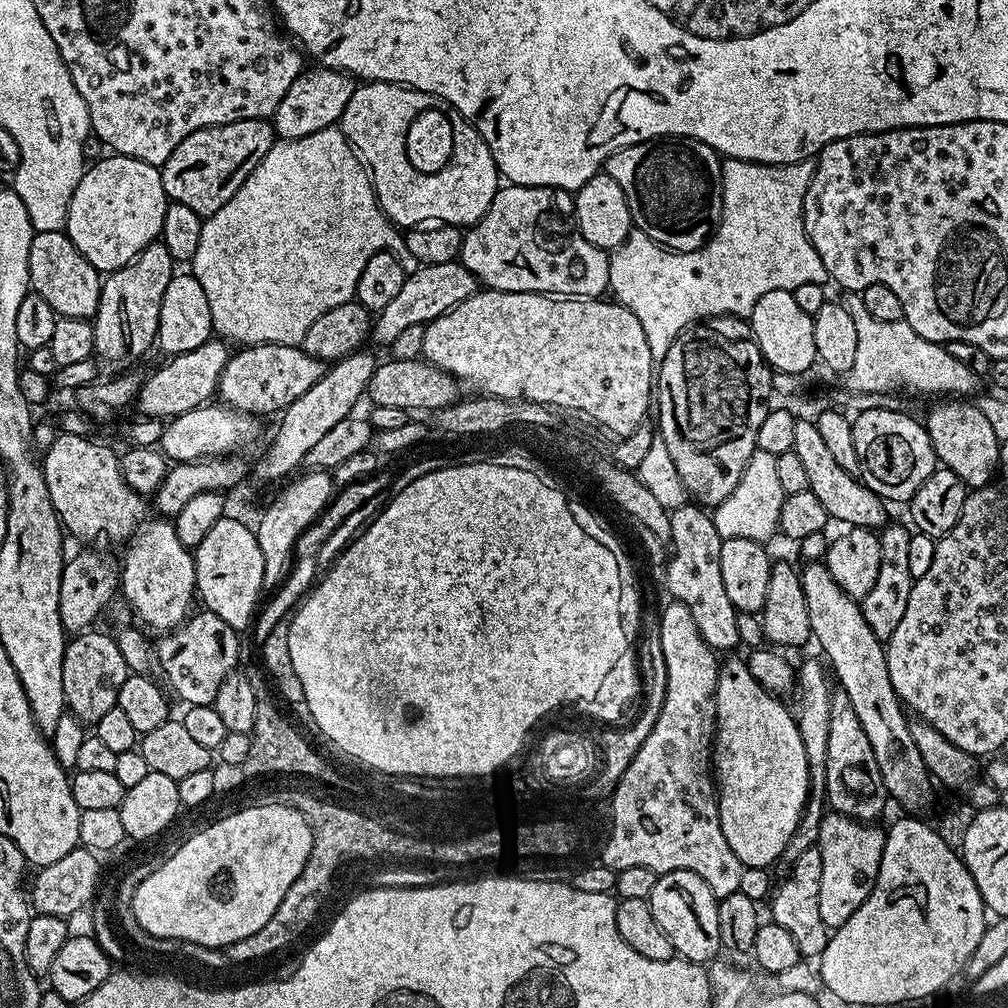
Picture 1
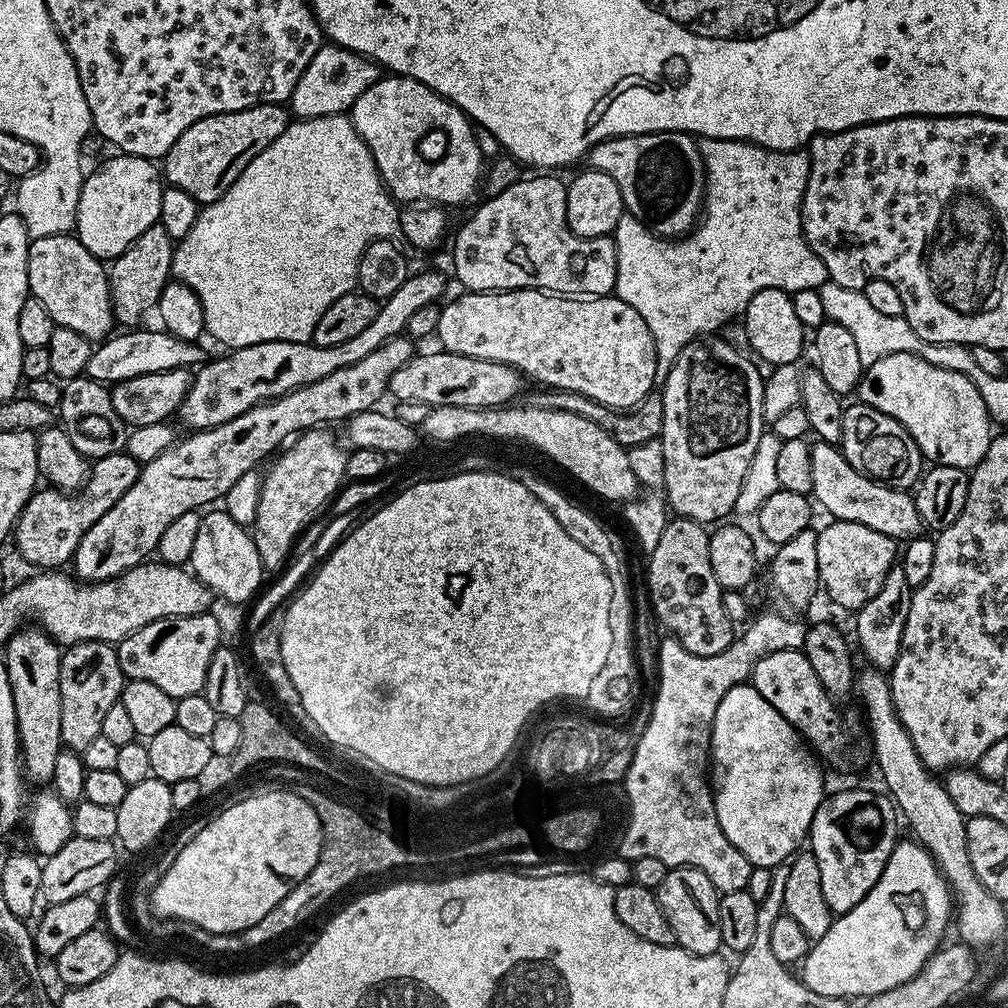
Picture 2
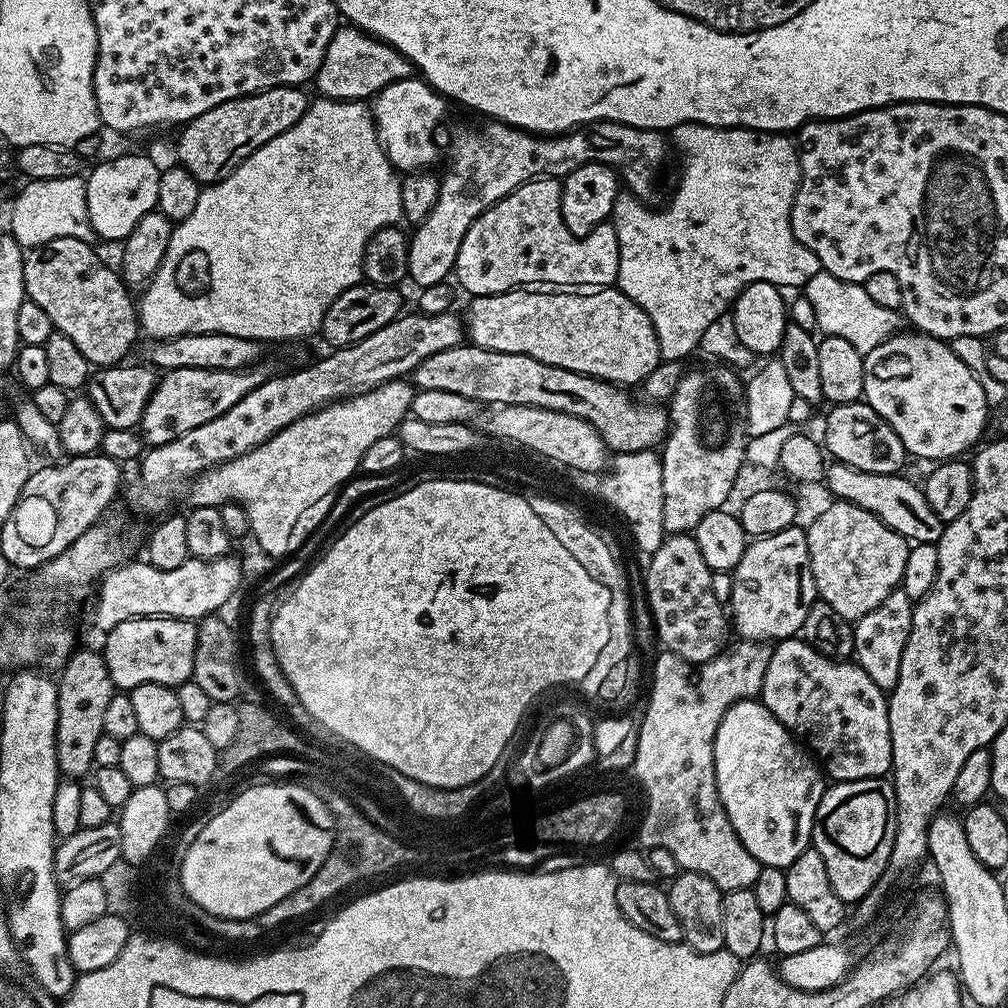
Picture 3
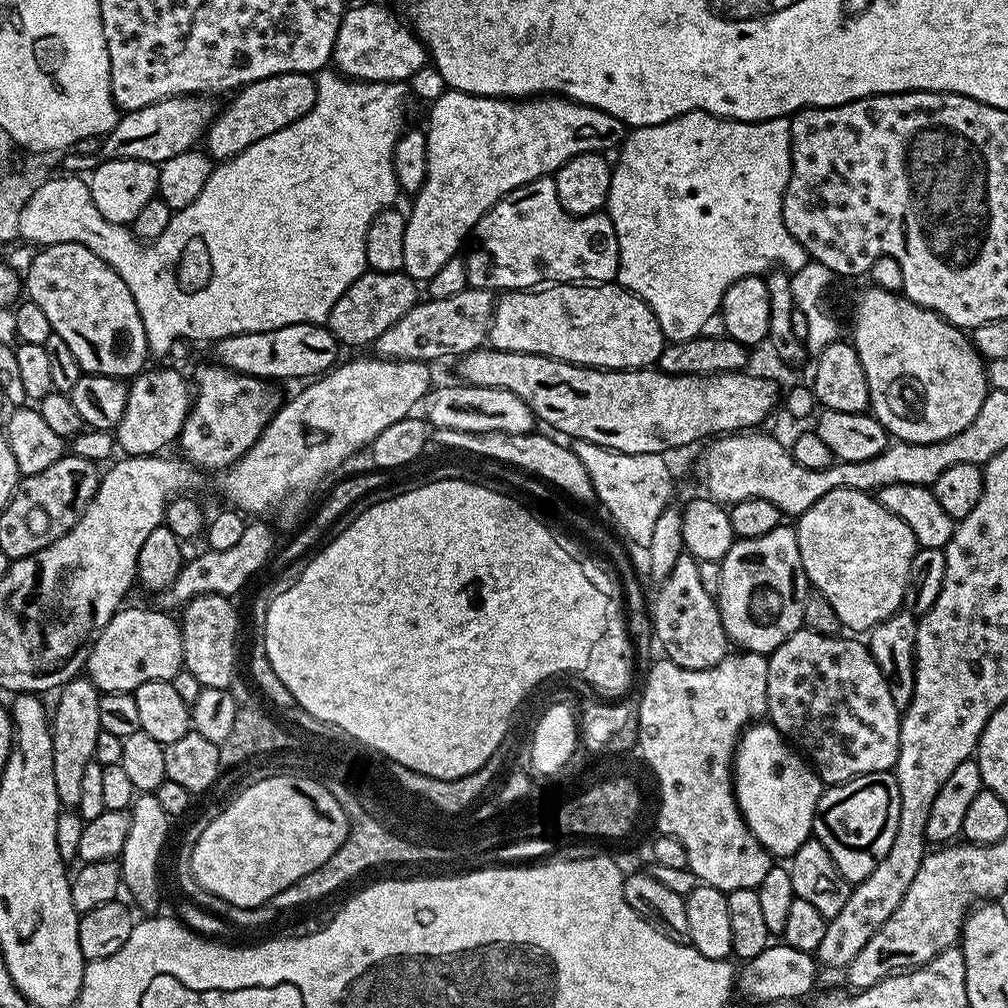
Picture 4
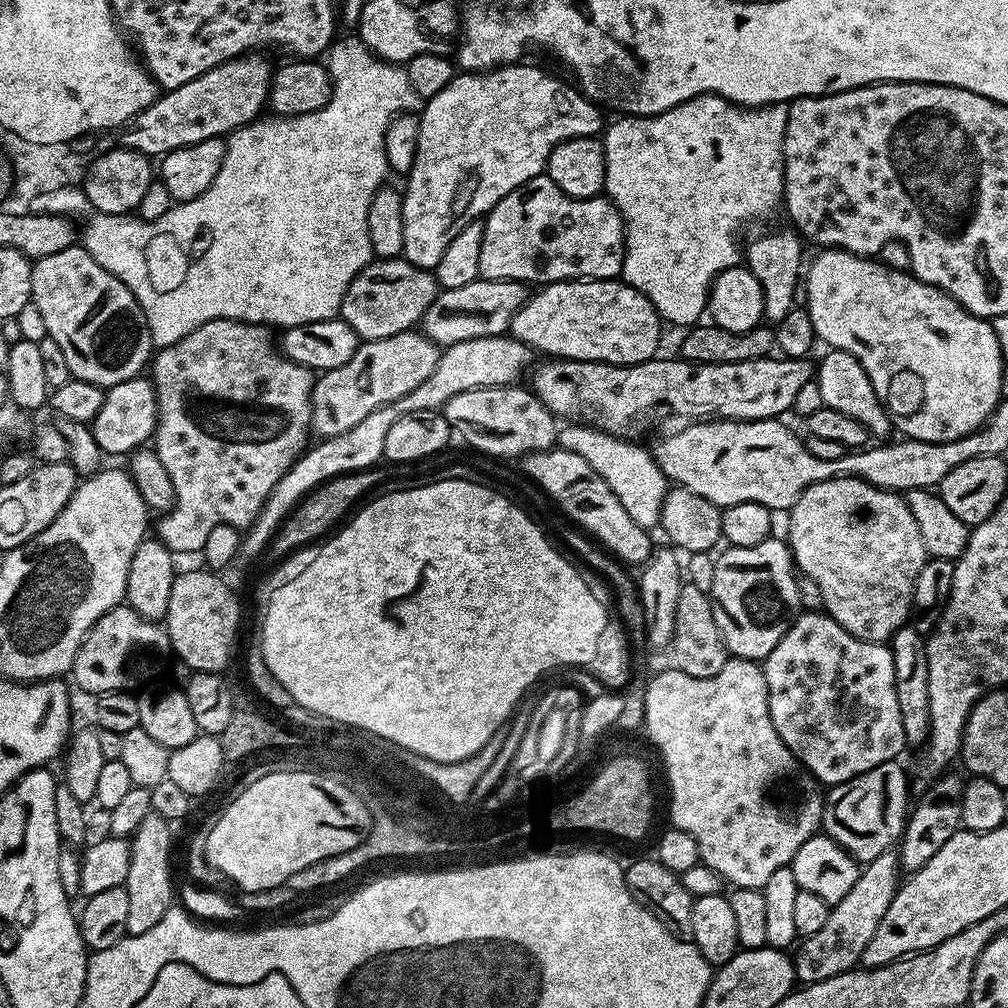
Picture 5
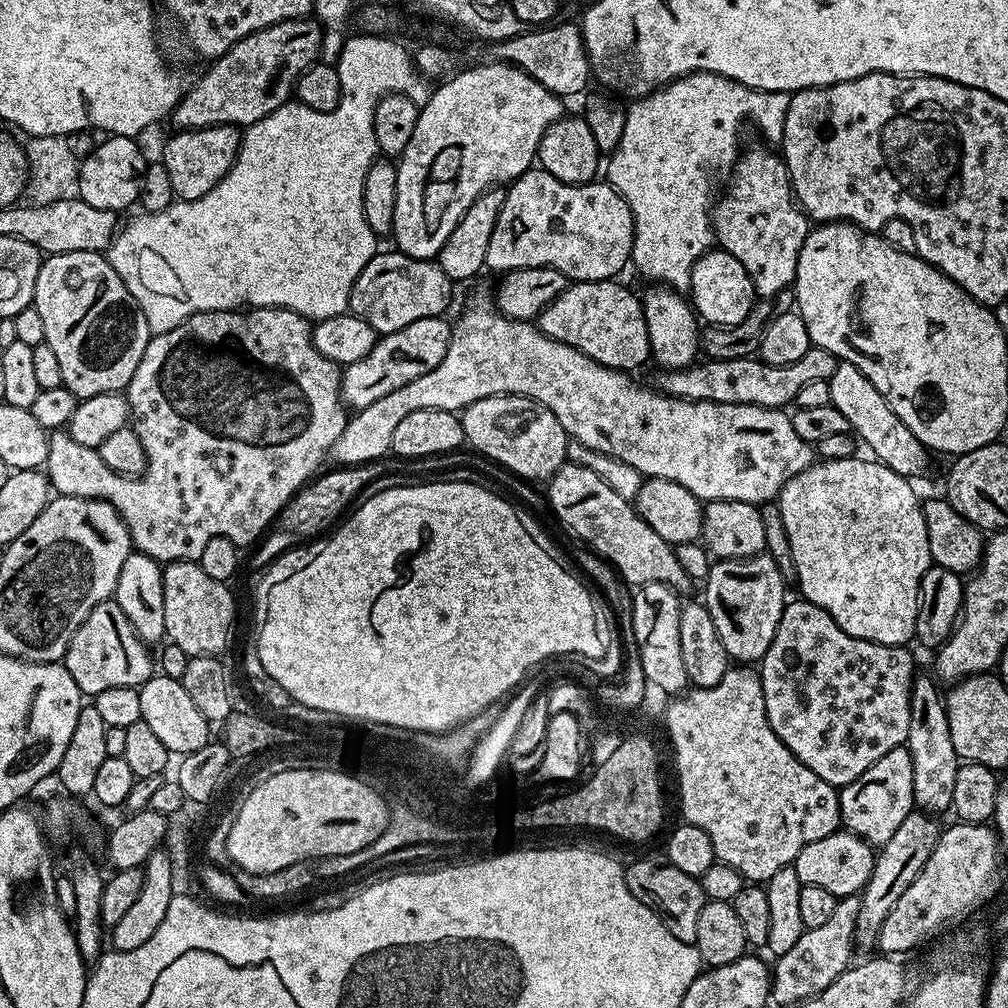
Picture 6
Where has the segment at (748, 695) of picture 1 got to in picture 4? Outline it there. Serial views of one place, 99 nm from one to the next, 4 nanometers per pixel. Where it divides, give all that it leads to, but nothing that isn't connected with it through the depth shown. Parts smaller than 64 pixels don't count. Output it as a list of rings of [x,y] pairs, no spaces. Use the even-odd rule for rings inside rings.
[[[756,722],[741,733],[733,757],[733,775],[736,801],[748,828],[773,857],[791,858],[812,836],[813,816],[824,789],[815,768],[770,722]]]

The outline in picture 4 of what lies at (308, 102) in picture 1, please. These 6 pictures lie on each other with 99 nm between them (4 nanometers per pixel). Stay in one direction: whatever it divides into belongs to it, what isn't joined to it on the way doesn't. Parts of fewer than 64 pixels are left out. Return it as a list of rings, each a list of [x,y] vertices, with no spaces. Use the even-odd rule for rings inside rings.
[[[380,4],[349,7],[340,20],[342,39],[337,38],[334,42],[331,63],[349,78],[383,84],[411,81],[411,76],[416,76],[424,67],[429,67],[430,57],[420,37],[401,20]]]

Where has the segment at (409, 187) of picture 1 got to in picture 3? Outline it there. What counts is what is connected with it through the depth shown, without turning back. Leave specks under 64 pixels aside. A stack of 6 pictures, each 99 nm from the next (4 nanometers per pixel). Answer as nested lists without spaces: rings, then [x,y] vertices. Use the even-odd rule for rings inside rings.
[[[423,78],[394,82],[372,97],[370,107],[376,123],[376,133],[386,158],[397,173],[411,174],[428,170],[437,163],[434,154],[442,152],[431,150],[429,143],[430,140],[436,140],[434,130],[442,130],[444,104],[446,105],[445,97]]]

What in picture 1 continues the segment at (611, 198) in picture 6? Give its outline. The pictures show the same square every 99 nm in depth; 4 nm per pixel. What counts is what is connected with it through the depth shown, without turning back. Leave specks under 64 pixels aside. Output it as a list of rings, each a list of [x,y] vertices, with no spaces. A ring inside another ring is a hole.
[[[508,184],[507,186],[501,187],[500,191],[496,193],[496,197],[490,206],[490,210],[486,210],[486,214],[483,218],[481,218],[477,224],[471,225],[471,227],[464,232],[464,241],[460,247],[458,259],[461,264],[466,266],[466,270],[470,270],[470,274],[474,274],[477,281],[488,290],[495,290],[498,292],[543,292],[545,294],[555,294],[560,298],[600,298],[609,291],[609,253],[603,248],[599,248],[590,242],[586,242],[586,238],[580,232],[580,227],[576,225],[576,202],[573,193],[563,192],[561,188],[522,186],[521,184]]]

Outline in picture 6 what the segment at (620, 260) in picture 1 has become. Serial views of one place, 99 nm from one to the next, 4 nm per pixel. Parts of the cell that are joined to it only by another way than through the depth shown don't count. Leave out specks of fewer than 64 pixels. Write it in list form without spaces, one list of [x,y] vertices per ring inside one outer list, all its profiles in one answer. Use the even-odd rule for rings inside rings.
[[[692,72],[688,76],[680,76],[674,81],[664,85],[651,92],[648,96],[641,96],[633,99],[626,108],[626,127],[622,129],[622,138],[618,146],[607,157],[606,168],[608,164],[607,183],[612,185],[612,189],[623,198],[626,206],[630,206],[630,214],[634,218],[634,242],[632,243],[631,263],[636,264],[636,268],[642,275],[648,279],[648,282],[655,282],[660,286],[667,286],[676,289],[677,292],[684,294],[690,289],[690,274],[694,262],[700,256],[709,252],[714,244],[714,233],[712,230],[712,205],[714,195],[712,191],[716,188],[716,183],[727,177],[732,171],[732,165],[738,159],[738,153],[741,151],[740,145],[740,123],[743,120],[753,120],[756,128],[769,140],[769,145],[779,145],[784,138],[784,127],[786,126],[786,110],[790,110],[790,95],[786,92],[763,92],[757,88],[748,88],[744,84],[734,84],[728,81],[725,76],[719,76],[713,72]]]

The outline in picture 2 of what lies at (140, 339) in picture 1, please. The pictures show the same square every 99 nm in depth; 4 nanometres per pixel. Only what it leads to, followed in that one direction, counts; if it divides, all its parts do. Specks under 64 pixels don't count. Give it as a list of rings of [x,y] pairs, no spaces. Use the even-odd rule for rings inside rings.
[[[158,222],[150,226],[128,249],[111,261],[107,269],[108,285],[112,295],[112,315],[115,323],[120,326],[136,326],[148,311],[157,307],[160,295],[172,276],[172,259],[176,249],[170,234]]]

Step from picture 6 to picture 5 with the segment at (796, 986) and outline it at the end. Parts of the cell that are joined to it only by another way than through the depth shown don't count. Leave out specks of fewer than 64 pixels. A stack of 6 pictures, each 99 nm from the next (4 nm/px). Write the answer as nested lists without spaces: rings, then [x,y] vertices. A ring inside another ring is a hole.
[[[892,850],[878,854],[878,858],[861,867],[858,882],[854,882],[850,894],[846,894],[842,902],[831,905],[830,918],[826,918],[822,930],[799,941],[794,952],[794,963],[796,979],[801,985],[822,982],[826,978],[850,972],[863,961],[866,946],[870,938],[874,938],[874,930],[878,930],[878,922],[882,922],[882,914],[890,906],[901,880],[900,858]]]

